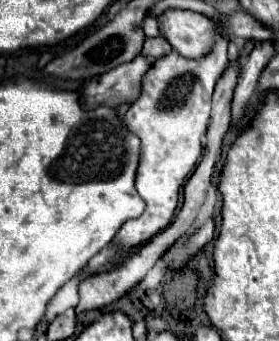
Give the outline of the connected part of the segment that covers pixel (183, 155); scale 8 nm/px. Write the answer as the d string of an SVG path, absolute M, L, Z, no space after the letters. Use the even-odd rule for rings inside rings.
M219 37L213 51L207 57L185 59L173 51L157 59L145 75L141 97L129 107L125 115L125 127L141 139L135 187L139 197L147 203L147 207L141 217L125 221L125 225L117 231L113 239L113 245L117 249L111 257L113 263L119 261L123 253L129 253L131 249L149 241L153 235L157 235L171 223L179 203L179 189L201 157L201 139L207 131L211 95L221 73L225 73L227 67L227 39Z

